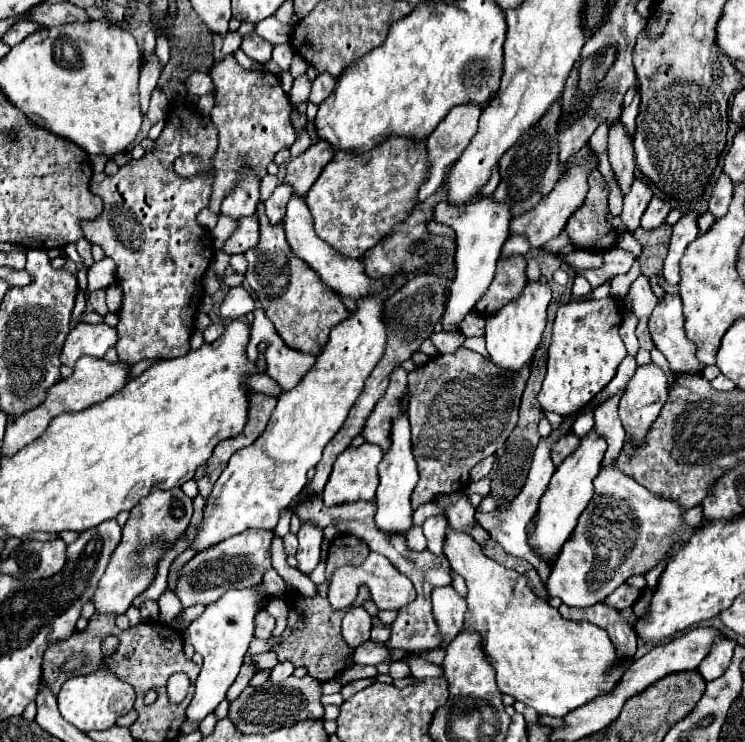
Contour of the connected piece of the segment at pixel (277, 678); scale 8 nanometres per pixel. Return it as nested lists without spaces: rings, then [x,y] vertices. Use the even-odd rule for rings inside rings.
[[[280,662],[280,664],[276,664],[272,670],[270,670],[270,682],[282,682],[282,680],[286,680],[290,674],[292,674],[292,664],[290,662]]]

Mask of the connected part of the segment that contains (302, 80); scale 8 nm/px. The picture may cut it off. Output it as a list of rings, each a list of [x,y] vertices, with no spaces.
[[[300,76],[294,80],[294,86],[292,86],[292,92],[290,92],[290,100],[294,104],[302,104],[308,100],[308,94],[310,94],[310,80],[306,76]]]

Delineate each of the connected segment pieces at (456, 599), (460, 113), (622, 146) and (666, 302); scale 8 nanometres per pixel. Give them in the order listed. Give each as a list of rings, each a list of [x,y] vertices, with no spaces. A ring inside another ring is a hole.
[[[444,586],[434,588],[432,604],[434,604],[434,620],[442,634],[440,648],[446,648],[462,632],[466,600],[460,598],[452,586]]]
[[[460,104],[460,106],[454,106],[446,118],[438,124],[438,128],[428,136],[426,140],[426,150],[428,150],[428,164],[430,164],[430,170],[428,170],[428,178],[424,180],[424,184],[418,188],[418,202],[426,200],[430,194],[434,194],[440,184],[444,182],[446,178],[446,170],[462,156],[464,148],[470,144],[470,140],[474,138],[474,134],[478,132],[478,118],[480,118],[480,108],[474,106],[474,104]]]
[[[616,120],[610,128],[612,130],[608,136],[608,156],[610,156],[612,170],[616,174],[616,182],[622,190],[622,194],[626,194],[634,180],[634,168],[636,168],[634,148],[632,148],[632,140],[628,138],[626,128],[620,120]]]
[[[664,294],[648,320],[650,336],[656,348],[670,362],[672,372],[700,372],[696,346],[686,338],[682,300],[678,294]]]

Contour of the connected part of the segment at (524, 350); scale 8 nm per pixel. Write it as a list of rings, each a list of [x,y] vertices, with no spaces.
[[[528,280],[516,300],[510,300],[508,304],[504,304],[504,308],[486,318],[486,350],[498,366],[508,370],[520,370],[528,360],[532,360],[546,326],[548,302],[550,286]]]

